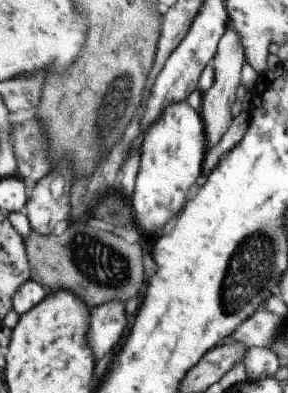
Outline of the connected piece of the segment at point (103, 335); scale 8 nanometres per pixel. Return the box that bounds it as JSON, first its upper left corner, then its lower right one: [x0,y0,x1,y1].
[86,300,124,360]

